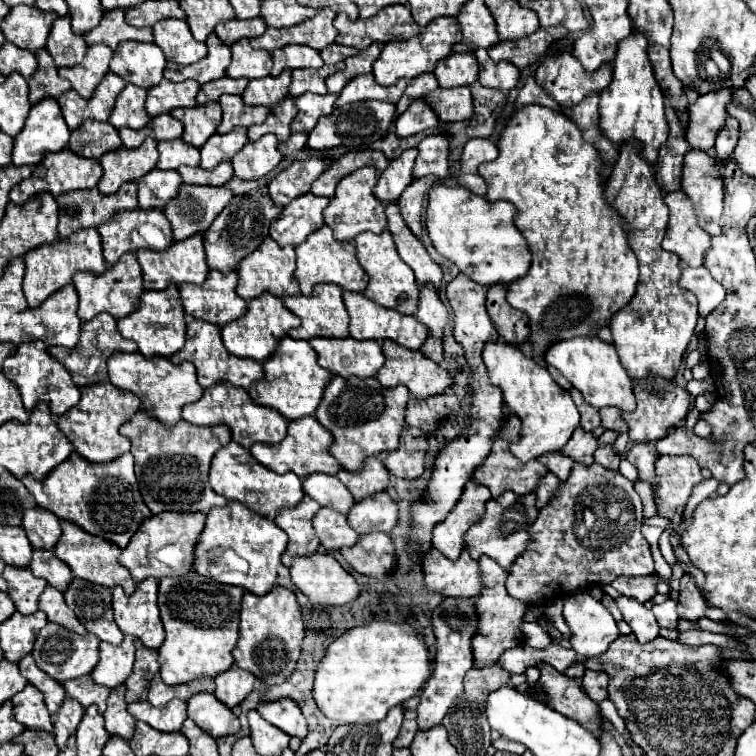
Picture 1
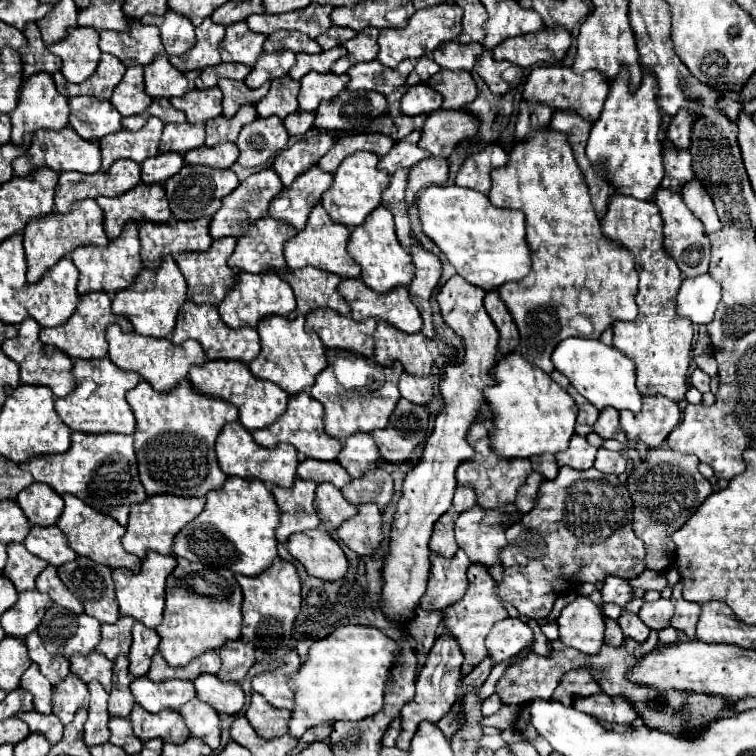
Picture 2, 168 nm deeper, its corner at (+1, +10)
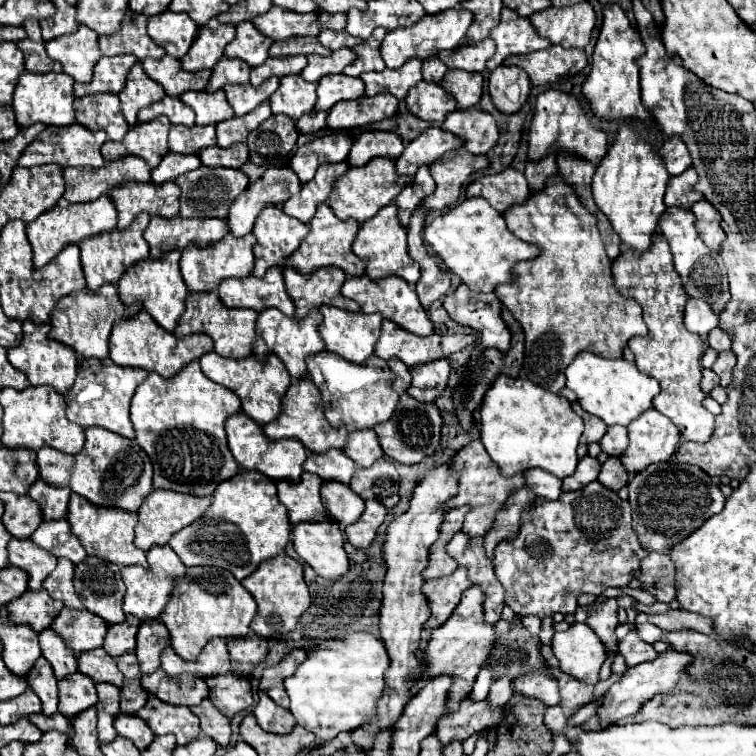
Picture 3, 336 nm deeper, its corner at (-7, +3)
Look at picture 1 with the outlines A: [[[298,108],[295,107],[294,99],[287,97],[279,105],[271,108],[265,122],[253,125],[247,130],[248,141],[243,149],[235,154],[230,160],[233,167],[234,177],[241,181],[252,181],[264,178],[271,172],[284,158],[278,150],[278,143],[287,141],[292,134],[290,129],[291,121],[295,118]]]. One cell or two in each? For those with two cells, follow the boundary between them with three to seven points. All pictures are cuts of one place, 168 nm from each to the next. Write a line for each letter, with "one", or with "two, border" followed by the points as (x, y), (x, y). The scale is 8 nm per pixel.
A: two, border (248, 141), (255, 141), (269, 132), (275, 136), (278, 142)

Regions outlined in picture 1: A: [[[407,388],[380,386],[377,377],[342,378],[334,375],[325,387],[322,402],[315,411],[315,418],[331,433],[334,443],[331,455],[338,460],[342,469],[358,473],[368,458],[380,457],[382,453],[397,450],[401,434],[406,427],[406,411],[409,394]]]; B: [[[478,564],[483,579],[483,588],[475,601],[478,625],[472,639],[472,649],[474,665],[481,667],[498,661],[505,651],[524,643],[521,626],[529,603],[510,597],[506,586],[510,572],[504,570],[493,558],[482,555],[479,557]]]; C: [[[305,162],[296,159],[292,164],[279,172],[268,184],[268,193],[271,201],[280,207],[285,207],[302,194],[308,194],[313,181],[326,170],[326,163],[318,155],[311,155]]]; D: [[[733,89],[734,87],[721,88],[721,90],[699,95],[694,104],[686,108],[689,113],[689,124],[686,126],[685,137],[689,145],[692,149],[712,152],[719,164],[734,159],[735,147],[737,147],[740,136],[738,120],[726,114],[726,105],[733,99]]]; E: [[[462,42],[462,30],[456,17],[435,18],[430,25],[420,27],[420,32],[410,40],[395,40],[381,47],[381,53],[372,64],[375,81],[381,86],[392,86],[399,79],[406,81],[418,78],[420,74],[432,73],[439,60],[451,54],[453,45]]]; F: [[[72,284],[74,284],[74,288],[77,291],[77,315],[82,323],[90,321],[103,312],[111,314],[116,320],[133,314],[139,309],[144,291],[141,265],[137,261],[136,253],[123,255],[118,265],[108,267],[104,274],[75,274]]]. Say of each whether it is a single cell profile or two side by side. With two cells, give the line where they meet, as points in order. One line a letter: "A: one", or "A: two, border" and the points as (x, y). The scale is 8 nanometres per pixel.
A: one
B: one
C: one
D: two, border (728, 116), (717, 134), (712, 152)
E: one
F: one

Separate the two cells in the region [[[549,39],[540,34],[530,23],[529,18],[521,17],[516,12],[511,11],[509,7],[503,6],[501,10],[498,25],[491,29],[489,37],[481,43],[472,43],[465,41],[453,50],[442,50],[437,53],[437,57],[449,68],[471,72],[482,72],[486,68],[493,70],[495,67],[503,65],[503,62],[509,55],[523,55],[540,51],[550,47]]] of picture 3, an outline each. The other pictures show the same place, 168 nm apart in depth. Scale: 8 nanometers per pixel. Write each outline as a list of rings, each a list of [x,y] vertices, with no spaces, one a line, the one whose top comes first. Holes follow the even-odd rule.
[[[503,6],[498,25],[491,29],[489,37],[494,41],[495,53],[486,67],[493,70],[503,65],[509,55],[523,55],[547,49],[552,43],[540,34],[529,18],[521,17],[509,7]]]
[[[487,37],[481,43],[465,41],[453,50],[442,50],[437,57],[449,68],[471,72],[482,72],[495,53],[494,41]]]

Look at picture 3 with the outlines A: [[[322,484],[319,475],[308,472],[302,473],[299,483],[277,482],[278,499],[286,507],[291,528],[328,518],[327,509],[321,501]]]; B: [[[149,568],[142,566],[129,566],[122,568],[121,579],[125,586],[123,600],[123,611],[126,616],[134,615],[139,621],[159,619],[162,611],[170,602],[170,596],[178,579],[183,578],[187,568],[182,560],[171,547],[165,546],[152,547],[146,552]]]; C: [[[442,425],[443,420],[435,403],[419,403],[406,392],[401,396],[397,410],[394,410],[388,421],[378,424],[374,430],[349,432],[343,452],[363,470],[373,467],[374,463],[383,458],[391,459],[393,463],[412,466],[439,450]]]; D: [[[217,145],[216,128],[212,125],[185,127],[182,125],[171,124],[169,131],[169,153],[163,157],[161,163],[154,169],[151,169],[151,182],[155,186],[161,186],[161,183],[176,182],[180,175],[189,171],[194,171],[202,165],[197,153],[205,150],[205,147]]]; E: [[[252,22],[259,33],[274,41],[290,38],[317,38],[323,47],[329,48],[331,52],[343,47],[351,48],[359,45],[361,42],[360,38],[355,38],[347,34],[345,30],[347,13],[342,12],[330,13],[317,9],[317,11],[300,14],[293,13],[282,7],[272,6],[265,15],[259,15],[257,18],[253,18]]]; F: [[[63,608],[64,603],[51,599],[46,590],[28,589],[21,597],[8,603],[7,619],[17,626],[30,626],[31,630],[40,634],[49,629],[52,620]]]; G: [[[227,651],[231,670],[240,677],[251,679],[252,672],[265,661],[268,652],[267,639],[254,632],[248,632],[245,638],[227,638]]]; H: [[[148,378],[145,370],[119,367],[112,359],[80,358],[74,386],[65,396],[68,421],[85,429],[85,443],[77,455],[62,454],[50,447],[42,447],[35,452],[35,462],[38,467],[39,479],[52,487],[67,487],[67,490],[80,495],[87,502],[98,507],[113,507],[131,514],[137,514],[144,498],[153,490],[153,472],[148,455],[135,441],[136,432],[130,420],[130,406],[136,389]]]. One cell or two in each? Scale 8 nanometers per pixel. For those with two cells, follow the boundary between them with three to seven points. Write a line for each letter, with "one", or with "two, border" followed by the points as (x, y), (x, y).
A: one
B: one
C: two, border (373, 430), (379, 444), (385, 457)
D: two, border (169, 151), (183, 153), (196, 154)
E: two, border (344, 30), (325, 29), (317, 38)
F: one
G: one
H: two, border (85, 430), (89, 426), (99, 426), (134, 440)

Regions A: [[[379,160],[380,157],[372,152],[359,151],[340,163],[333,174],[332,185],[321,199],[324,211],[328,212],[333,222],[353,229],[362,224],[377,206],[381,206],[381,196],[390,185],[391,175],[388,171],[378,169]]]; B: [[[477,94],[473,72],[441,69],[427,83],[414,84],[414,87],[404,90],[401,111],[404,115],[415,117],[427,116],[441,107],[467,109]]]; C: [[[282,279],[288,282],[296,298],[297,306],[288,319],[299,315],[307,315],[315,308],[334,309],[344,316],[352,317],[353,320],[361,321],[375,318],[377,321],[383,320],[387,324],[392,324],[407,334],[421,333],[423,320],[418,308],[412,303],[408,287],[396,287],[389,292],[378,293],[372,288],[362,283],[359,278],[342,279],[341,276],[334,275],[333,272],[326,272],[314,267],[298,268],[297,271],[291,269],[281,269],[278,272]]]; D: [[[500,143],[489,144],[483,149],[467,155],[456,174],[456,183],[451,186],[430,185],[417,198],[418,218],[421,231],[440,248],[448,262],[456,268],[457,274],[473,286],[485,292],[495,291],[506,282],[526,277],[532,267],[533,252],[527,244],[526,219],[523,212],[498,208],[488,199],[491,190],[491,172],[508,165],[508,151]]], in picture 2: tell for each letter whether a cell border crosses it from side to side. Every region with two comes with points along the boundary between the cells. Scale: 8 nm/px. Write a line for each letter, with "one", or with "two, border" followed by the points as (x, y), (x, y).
A: one
B: two, border (426, 83), (441, 96), (442, 106)
C: two, border (342, 279), (336, 289), (349, 308), (351, 316)
D: two, border (455, 184), (476, 189), (486, 195)

